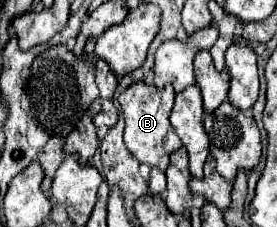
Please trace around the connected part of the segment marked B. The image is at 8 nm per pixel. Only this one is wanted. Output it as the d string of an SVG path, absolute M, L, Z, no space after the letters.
M133 83L119 95L119 105L125 117L125 145L139 163L147 163L165 171L169 167L169 155L181 147L181 139L169 123L169 113L173 109L175 91L171 85L157 89L147 83Z

